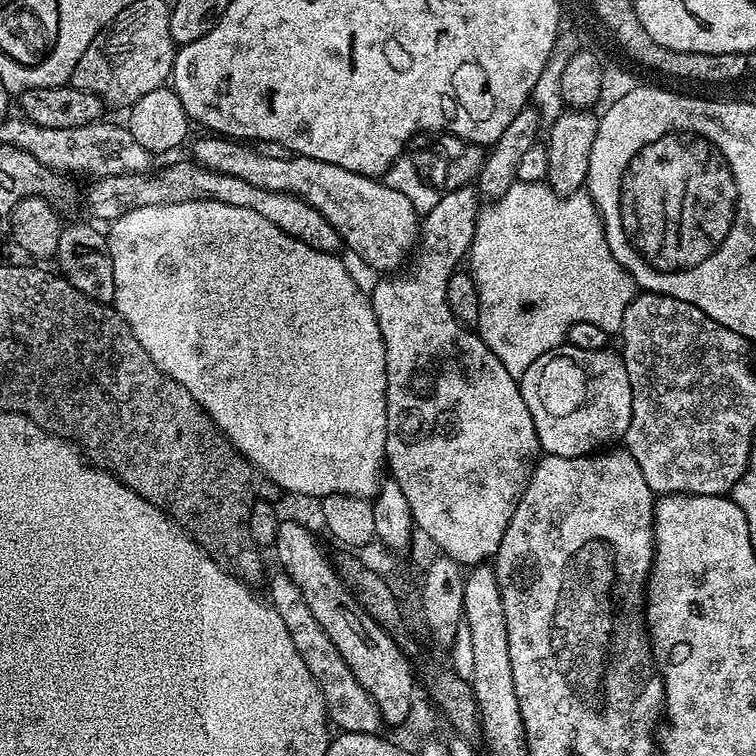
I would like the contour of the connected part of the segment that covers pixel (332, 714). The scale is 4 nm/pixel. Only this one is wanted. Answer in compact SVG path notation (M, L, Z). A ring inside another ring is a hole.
M274 568L269 571L266 578L268 584L269 603L278 611L278 616L282 618L290 638L294 641L295 649L302 655L302 660L306 668L310 670L311 677L318 683L319 692L323 696L325 708L328 711L329 721L339 731L350 733L374 733L378 734L384 726L381 712L377 703L369 696L369 692L361 686L353 671L346 665L342 654L338 653L338 648L331 642L318 620L311 613L310 606L306 603L306 598L294 580L281 568Z

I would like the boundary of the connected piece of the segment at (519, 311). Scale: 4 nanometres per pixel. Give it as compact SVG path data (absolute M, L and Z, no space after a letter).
M517 182L509 186L503 195L497 197L496 201L489 204L492 205L484 211L481 209L477 213L475 234L470 242L470 249L472 248L470 271L476 280L478 294L480 295L478 335L484 339L490 350L494 350L498 362L502 362L502 366L506 366L506 370L510 370L512 376L519 377L531 364L538 362L538 358L542 358L542 354L561 347L565 343L568 325L570 324L594 322L594 326L602 326L602 330L606 330L610 334L619 333L620 324L623 322L626 310L630 306L632 285L629 284L624 272L620 272L620 269L613 263L612 257L608 255L608 248L605 247L604 239L601 237L600 224L597 223L596 214L592 211L591 204L588 203L587 194L580 194L575 198L558 198L547 183L537 183L533 188L533 185Z

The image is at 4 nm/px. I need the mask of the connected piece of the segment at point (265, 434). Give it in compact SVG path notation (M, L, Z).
M191 200L190 202L178 202L177 204L147 204L141 208L130 210L126 214L122 214L117 220L111 221L109 228L112 229L109 231L107 230L106 237L108 240L110 261L113 263L114 268L114 296L112 304L116 312L122 314L122 318L130 326L130 330L134 330L134 338L138 338L138 342L142 342L142 346L146 350L146 354L150 354L154 366L158 366L158 370L163 372L164 375L174 378L174 382L186 386L186 390L190 390L190 398L196 397L196 384L200 384L200 380L196 380L196 368L200 368L200 356L204 356L204 372L328 372L328 404L202 405L204 413L216 423L217 429L219 429L223 436L225 436L225 438L228 439L228 441L238 449L253 466L255 466L255 468L259 468L268 479L276 483L285 493L297 492L300 496L316 496L315 498L323 498L330 494L350 494L351 496L362 496L365 498L375 497L380 488L382 477L386 472L386 457L384 455L386 434L388 433L388 419L386 418L386 350L382 342L382 334L378 330L378 318L371 310L365 311L364 324L352 324L352 316L348 313L348 290L350 291L350 281L341 257L331 252L314 250L314 246L306 246L306 242L302 242L298 238L286 234L278 226L274 226L274 222L269 222L267 218L262 218L262 214L258 214L253 208L230 206L226 202L218 202L217 200Z

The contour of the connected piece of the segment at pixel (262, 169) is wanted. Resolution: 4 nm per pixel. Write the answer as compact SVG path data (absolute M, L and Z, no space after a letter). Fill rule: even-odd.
M205 135L192 144L191 159L200 167L216 173L230 174L260 189L286 192L318 209L334 226L347 249L357 252L363 260L381 274L390 274L411 257L422 230L420 214L402 192L385 182L346 170L321 159L294 155L288 160L271 159L258 153L255 147L231 137Z

